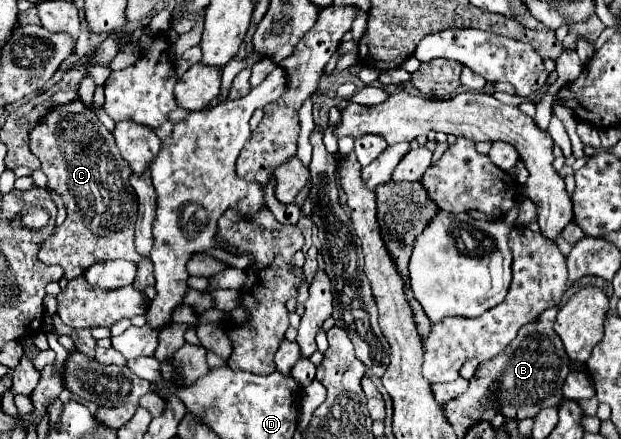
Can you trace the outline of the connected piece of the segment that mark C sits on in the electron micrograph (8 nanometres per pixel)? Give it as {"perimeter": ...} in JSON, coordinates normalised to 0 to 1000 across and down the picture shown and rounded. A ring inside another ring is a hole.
{"perimeter":[[[130,230],[85,244],[85,253],[79,253],[79,262],[72,262],[72,271],[66,271],[53,298],[47,298],[47,339],[66,367],[66,390],[76,399],[79,426],[98,444],[108,476],[105,508],[89,522],[82,544],[72,544],[72,554],[66,554],[63,590],[79,604],[95,604],[105,617],[108,636],[134,626],[150,599],[201,590],[221,599],[217,654],[224,663],[230,663],[237,649],[246,649],[246,604],[237,585],[221,581],[214,554],[214,517],[221,503],[221,444],[214,444],[214,426],[208,421],[214,390],[208,385],[208,371],[201,371],[201,362],[192,353],[179,298],[169,294],[156,262],[143,253]]]}

